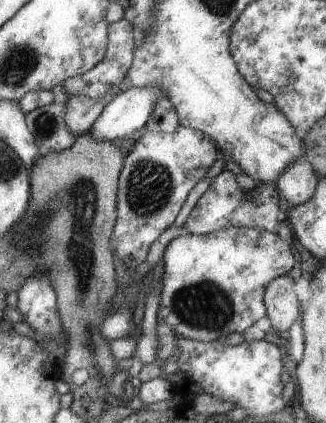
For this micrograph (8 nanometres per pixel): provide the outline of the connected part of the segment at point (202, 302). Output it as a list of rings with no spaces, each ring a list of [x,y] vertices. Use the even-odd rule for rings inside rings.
[[[232,227],[211,235],[186,233],[175,238],[165,250],[162,267],[162,290],[160,293],[157,320],[166,323],[185,339],[200,342],[222,340],[226,334],[242,334],[260,318],[267,316],[265,294],[268,285],[288,274],[296,266],[292,245],[286,244],[277,233],[259,228]]]

